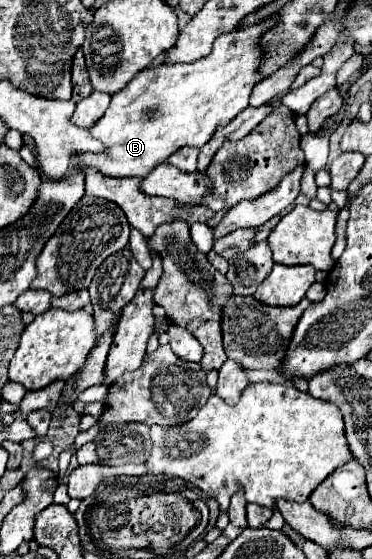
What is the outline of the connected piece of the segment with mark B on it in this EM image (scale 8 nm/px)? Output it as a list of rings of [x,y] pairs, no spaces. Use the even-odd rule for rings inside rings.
[[[269,17],[263,23],[221,35],[215,39],[213,51],[207,57],[197,59],[193,63],[161,65],[161,67],[151,67],[139,73],[121,91],[111,95],[109,109],[93,127],[89,127],[89,135],[99,139],[105,145],[105,151],[103,153],[79,153],[77,169],[85,173],[89,167],[95,167],[105,177],[147,177],[147,173],[151,173],[159,163],[165,163],[169,155],[173,155],[177,149],[205,145],[219,125],[227,125],[239,111],[247,107],[253,85],[261,81],[261,77],[257,75],[259,59],[261,59],[259,35],[265,29],[273,27],[275,23],[277,21]]]

